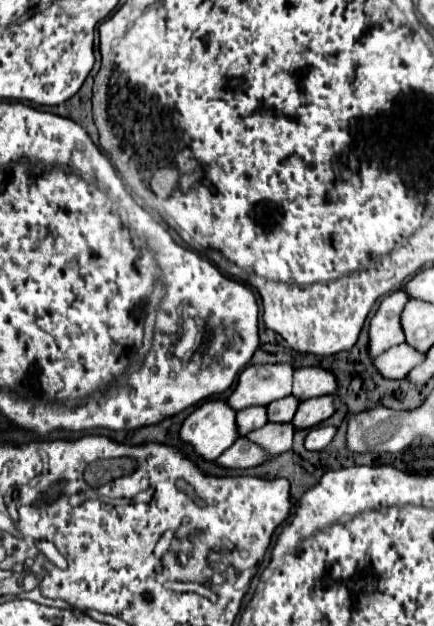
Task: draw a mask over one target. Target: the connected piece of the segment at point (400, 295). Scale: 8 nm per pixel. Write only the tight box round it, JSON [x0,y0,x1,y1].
[369,290,411,358]

